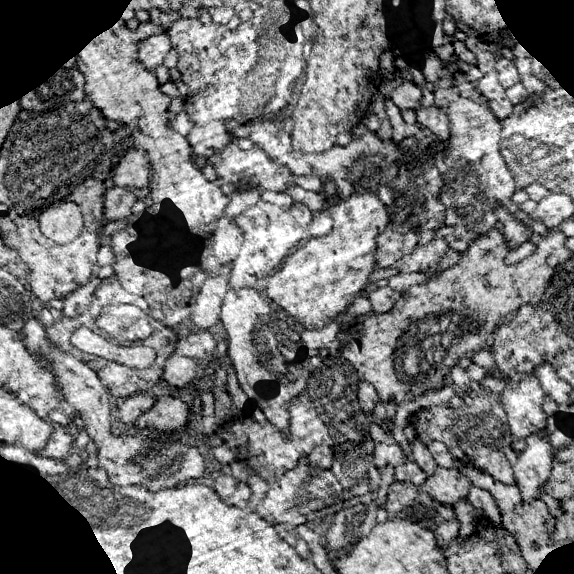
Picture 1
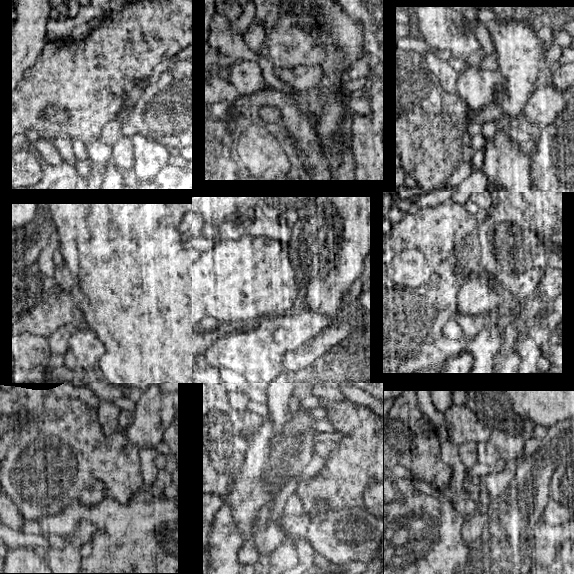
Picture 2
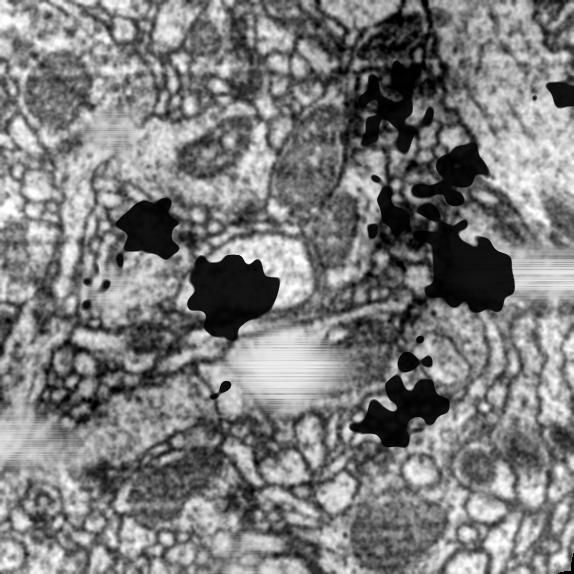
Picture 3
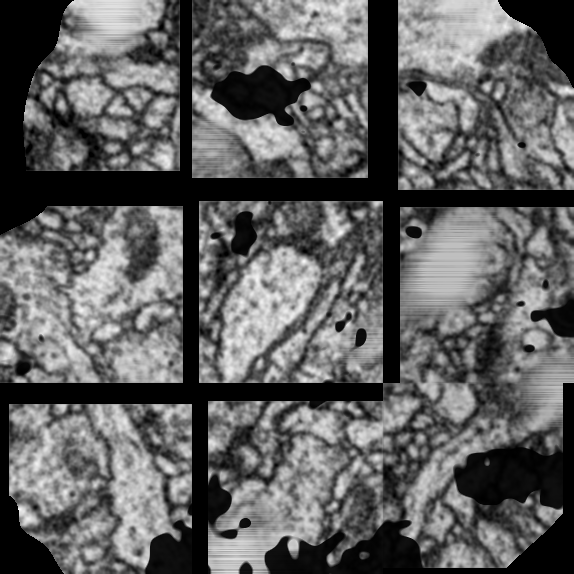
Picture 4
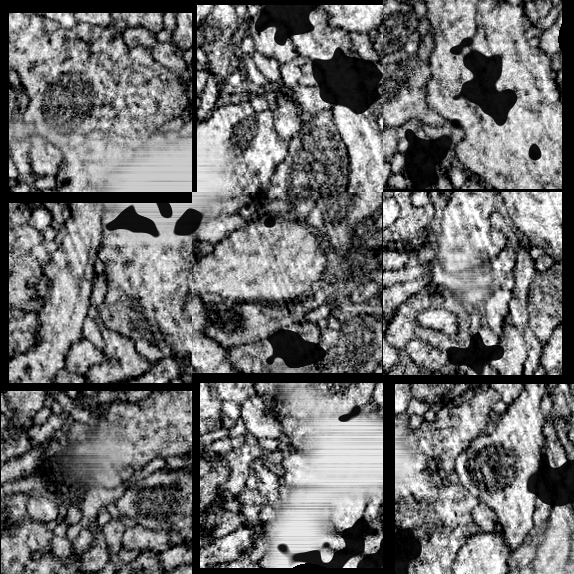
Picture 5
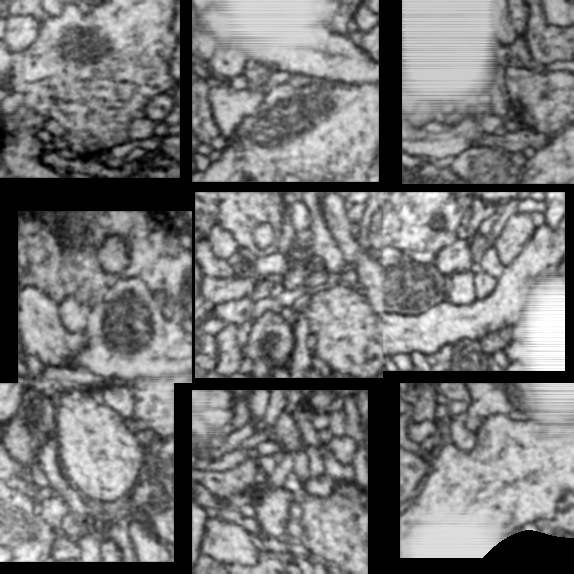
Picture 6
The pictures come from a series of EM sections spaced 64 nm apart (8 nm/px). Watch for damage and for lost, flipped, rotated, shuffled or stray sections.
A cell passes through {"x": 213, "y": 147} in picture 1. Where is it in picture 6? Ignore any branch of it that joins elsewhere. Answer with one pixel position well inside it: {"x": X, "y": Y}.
{"x": 271, "y": 516}

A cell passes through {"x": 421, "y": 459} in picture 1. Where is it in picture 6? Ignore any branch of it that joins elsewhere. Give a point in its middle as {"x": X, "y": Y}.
{"x": 489, "y": 262}

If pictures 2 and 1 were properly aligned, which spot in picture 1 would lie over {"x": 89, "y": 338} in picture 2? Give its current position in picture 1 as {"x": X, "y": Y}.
{"x": 239, "y": 502}

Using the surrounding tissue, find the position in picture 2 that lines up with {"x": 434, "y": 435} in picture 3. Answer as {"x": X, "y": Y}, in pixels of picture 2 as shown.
{"x": 421, "y": 233}

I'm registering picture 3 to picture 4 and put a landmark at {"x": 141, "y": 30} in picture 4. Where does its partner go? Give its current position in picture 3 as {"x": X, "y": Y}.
{"x": 348, "y": 23}

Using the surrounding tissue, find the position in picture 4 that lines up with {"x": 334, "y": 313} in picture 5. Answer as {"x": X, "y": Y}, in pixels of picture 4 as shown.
{"x": 354, "y": 285}

